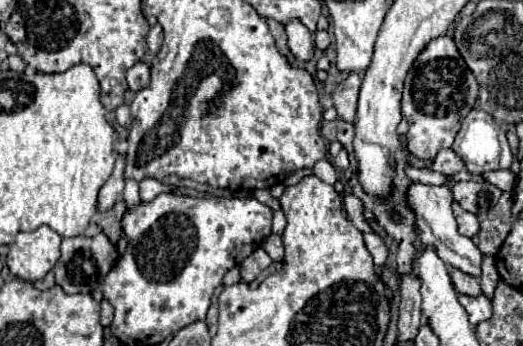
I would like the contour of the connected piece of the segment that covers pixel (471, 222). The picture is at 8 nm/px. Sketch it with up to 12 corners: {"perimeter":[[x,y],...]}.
{"perimeter":[[454,203],[458,233],[474,237],[480,229],[478,217]]}

